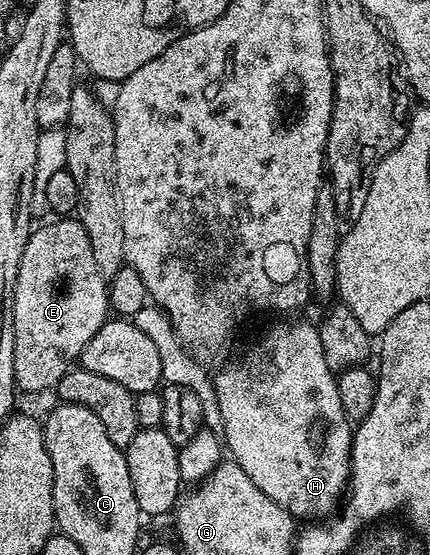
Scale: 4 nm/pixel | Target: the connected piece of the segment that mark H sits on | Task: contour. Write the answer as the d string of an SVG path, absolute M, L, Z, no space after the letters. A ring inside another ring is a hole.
M300 318L289 319L292 320L289 324L274 325L245 356L238 357L233 364L228 364L220 373L215 373L214 381L219 409L222 410L222 418L225 419L224 444L230 453L231 459L235 460L238 466L242 466L242 470L246 470L246 474L250 477L250 482L254 482L254 486L258 486L262 490L262 494L266 494L266 498L278 502L278 506L282 506L294 518L309 516L307 518L309 521L316 522L321 518L331 517L341 507L342 497L348 487L350 475L344 469L344 440L352 440L354 428L344 428L345 422L349 419L348 416L340 416L342 398L338 398L337 373L332 372L326 366L326 354L322 354L322 338L320 337L319 327L315 323L311 324L308 320L296 319ZM324 420L328 420L328 432L324 432L324 436L328 436L328 440L324 440L324 444L320 444L320 448L324 448L324 452L320 452L320 448L316 448L316 452L312 452L312 444L308 444L308 432L312 432L312 424L324 424Z

